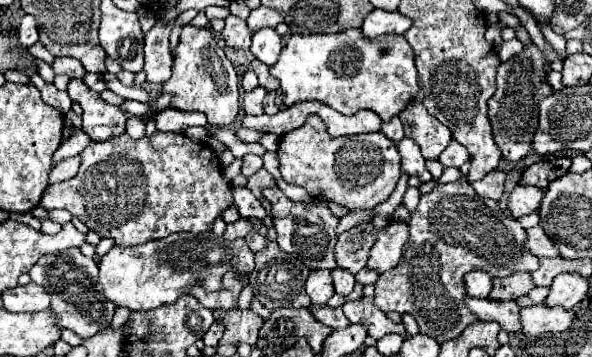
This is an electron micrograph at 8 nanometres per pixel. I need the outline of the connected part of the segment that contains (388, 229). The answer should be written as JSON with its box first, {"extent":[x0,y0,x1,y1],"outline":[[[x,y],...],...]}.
{"extent":[355,218,407,274],"outline":[[[389,218],[387,226],[377,228],[373,222],[361,222],[355,226],[359,232],[367,232],[375,236],[375,244],[369,250],[367,268],[383,274],[395,268],[403,256],[403,244],[407,242],[407,224],[403,220]]]}

